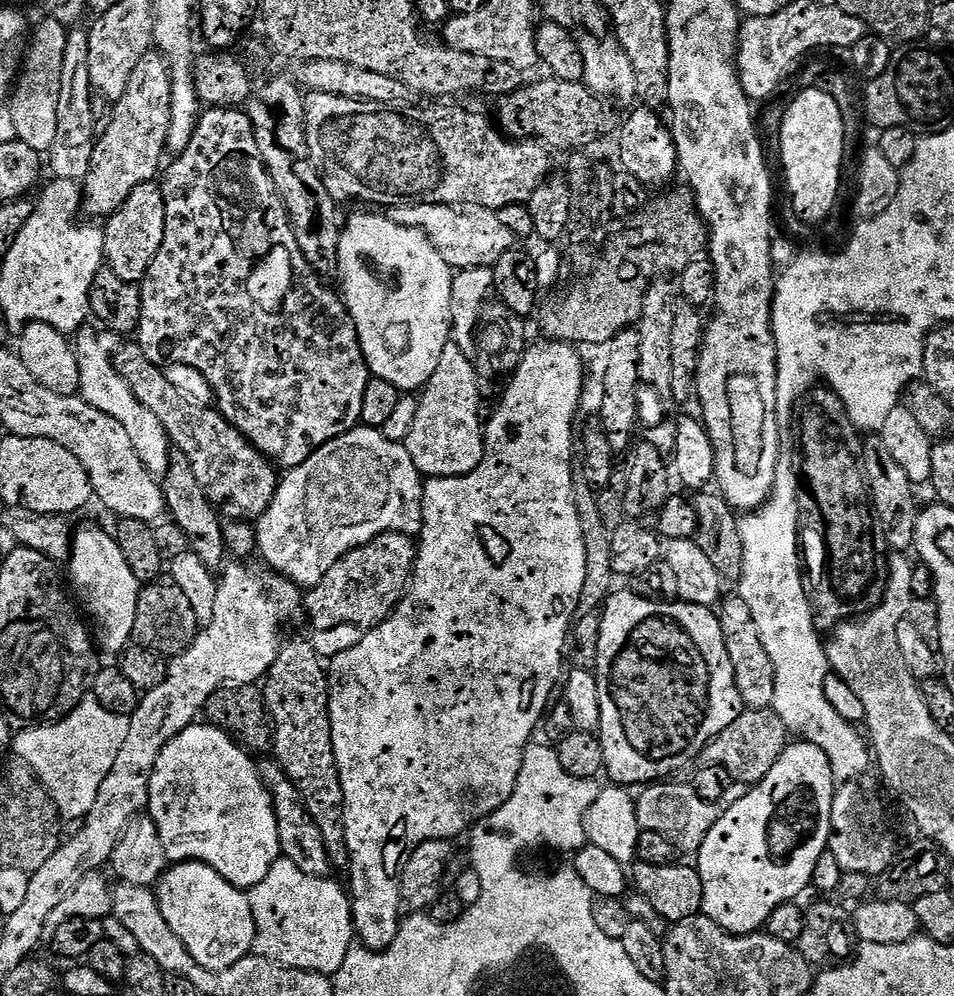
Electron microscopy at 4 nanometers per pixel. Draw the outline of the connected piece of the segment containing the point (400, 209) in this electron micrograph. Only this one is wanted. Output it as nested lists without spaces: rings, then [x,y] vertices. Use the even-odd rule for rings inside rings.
[[[397,204],[387,209],[389,220],[398,222],[398,226],[417,228],[426,233],[454,270],[470,268],[492,268],[507,252],[513,251],[512,232],[502,224],[498,211],[486,206],[473,204]]]

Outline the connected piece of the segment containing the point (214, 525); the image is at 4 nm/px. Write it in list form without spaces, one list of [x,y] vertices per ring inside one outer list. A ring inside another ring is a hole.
[[[178,450],[169,451],[168,469],[162,477],[162,485],[171,523],[177,524],[186,532],[191,551],[198,554],[198,558],[202,558],[202,562],[206,562],[208,568],[219,569],[225,563],[224,556],[226,557],[222,516],[202,490],[198,477],[194,474],[194,466],[190,466],[190,458],[186,458],[186,454]]]

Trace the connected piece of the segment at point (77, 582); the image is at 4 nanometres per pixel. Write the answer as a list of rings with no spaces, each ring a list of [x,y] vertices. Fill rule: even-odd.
[[[84,528],[72,537],[72,554],[66,561],[70,584],[76,587],[75,595],[80,595],[79,603],[88,607],[88,612],[100,623],[98,648],[101,653],[116,652],[120,654],[133,643],[134,618],[138,614],[138,598],[141,582],[134,578],[126,554],[118,546],[111,531],[103,532],[100,528]]]

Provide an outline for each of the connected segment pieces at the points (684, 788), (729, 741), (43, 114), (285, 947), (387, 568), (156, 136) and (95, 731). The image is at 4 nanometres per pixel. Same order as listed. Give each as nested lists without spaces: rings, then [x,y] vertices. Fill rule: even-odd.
[[[653,782],[641,791],[644,793],[639,793],[636,802],[638,822],[643,831],[657,832],[679,850],[695,853],[704,841],[705,834],[718,822],[721,805],[705,800],[691,783],[668,783],[672,782]]]
[[[771,707],[744,710],[724,733],[700,753],[698,760],[704,766],[724,767],[737,785],[755,786],[766,778],[766,774],[770,774],[770,770],[774,770],[774,762],[778,762],[789,743],[788,730]]]
[[[41,18],[30,32],[18,79],[10,93],[10,107],[17,140],[48,154],[54,146],[58,131],[58,100],[62,93],[62,66],[66,55],[69,29],[62,22]]]
[[[281,858],[270,866],[270,874],[250,889],[248,901],[256,923],[255,955],[266,956],[285,968],[320,972],[327,977],[340,971],[356,936],[352,901],[346,888],[344,892],[332,878],[302,874],[294,862]]]
[[[387,532],[374,538],[369,544],[363,544],[347,552],[338,562],[334,562],[334,566],[330,566],[326,578],[322,578],[318,586],[307,589],[302,604],[306,609],[306,616],[308,612],[309,618],[312,619],[311,627],[315,630],[330,630],[333,626],[353,624],[367,630],[387,620],[400,605],[412,583],[416,571],[417,547],[417,541],[413,537],[401,532]]]
[[[150,51],[138,62],[138,66],[134,66],[130,82],[126,85],[126,94],[111,105],[112,117],[108,120],[108,129],[104,133],[101,131],[95,141],[92,165],[82,184],[85,213],[111,218],[135,188],[157,179],[165,163],[171,105],[171,67],[159,51]]]
[[[86,698],[82,701],[69,716],[64,717],[62,720],[56,721],[54,724],[42,724],[39,726],[28,726],[23,730],[15,733],[14,739],[10,745],[13,753],[17,752],[19,759],[23,761],[28,767],[35,772],[37,779],[44,785],[45,790],[52,796],[52,800],[57,806],[57,810],[65,821],[76,820],[75,822],[83,821],[88,812],[94,806],[94,802],[98,798],[98,790],[102,790],[102,782],[110,774],[110,770],[114,766],[114,758],[118,758],[118,750],[122,750],[122,742],[126,742],[126,734],[130,734],[130,719],[126,716],[119,716],[118,714],[110,714],[110,710],[106,710],[94,698]]]

